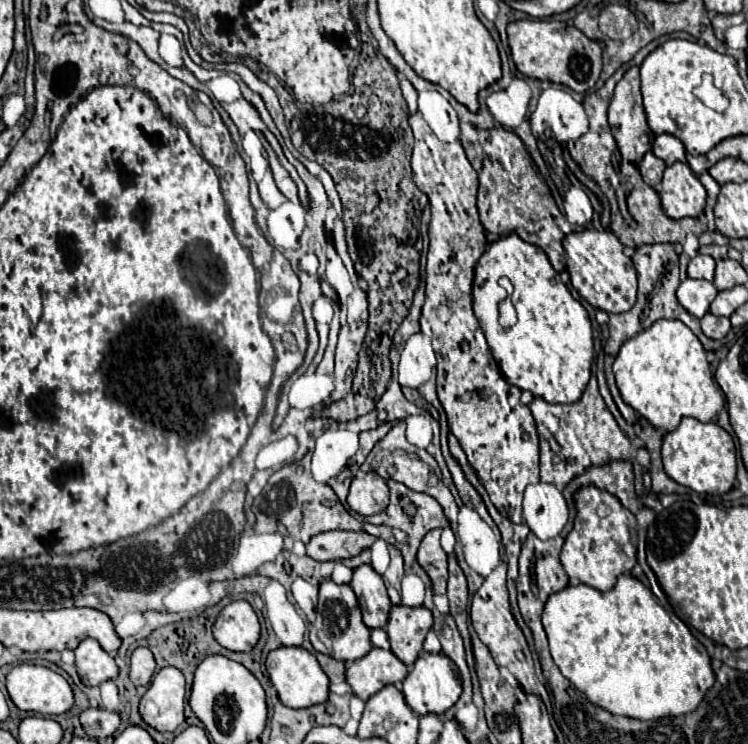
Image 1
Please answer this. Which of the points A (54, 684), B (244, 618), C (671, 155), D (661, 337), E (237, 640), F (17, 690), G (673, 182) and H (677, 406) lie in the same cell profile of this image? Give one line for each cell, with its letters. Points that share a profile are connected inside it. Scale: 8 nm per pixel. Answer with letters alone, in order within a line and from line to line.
A F
B E
C
D H
G

